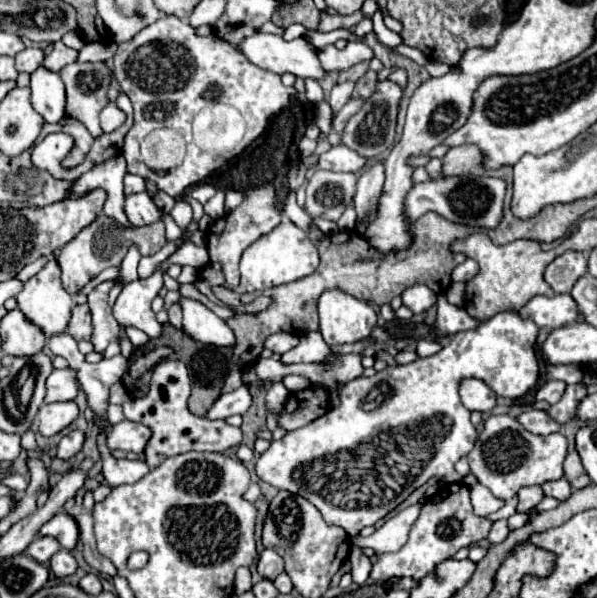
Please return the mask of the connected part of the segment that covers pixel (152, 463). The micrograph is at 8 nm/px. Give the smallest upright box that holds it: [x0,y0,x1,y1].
[123,359,241,469]

